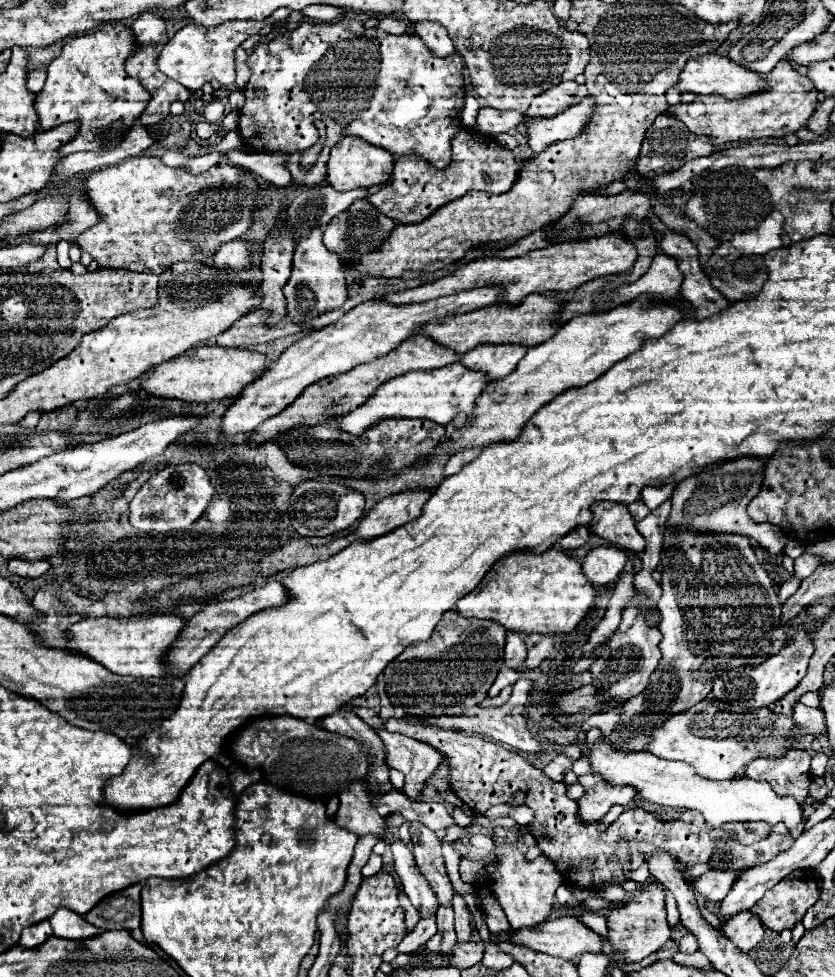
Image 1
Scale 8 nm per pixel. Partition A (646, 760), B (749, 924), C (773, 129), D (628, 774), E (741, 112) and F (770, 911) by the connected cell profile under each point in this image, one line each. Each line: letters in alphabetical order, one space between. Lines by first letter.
A D
B
C E
F

